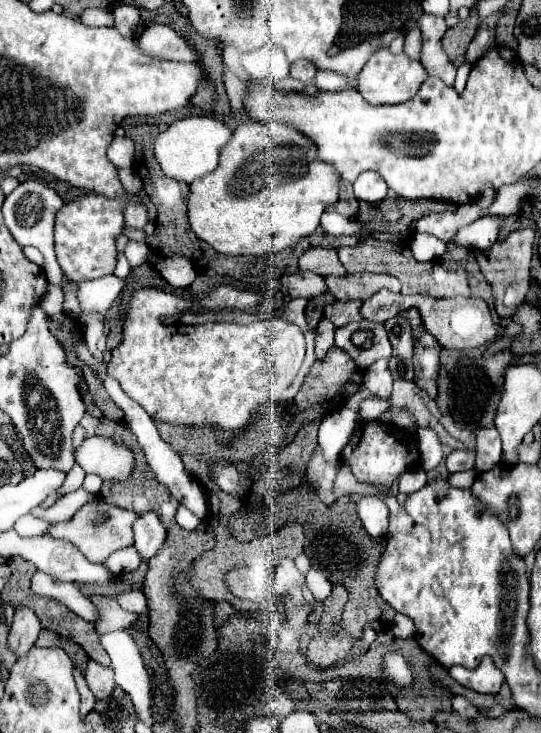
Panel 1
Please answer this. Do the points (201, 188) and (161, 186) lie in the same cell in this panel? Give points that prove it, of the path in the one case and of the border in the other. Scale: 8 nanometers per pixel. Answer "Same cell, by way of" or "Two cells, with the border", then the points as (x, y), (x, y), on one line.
Two cells, with the border (189, 184), (190, 192), (187, 198), (188, 223), (192, 233), (201, 242)

